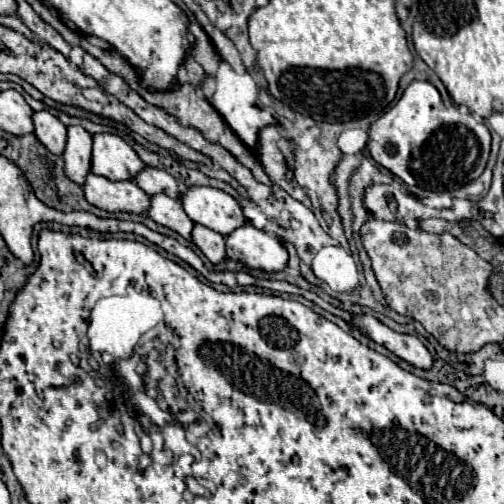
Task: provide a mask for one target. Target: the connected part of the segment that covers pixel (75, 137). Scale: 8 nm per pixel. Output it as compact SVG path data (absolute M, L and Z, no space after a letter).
M67 127L67 149L65 149L65 173L71 181L75 181L77 185L85 183L85 177L91 173L91 153L93 149L93 137L83 129L83 127Z

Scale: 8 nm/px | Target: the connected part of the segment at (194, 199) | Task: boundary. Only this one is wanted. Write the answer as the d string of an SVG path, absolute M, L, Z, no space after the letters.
M189 187L181 195L181 205L191 221L221 233L223 237L249 221L241 205L231 195L213 187Z

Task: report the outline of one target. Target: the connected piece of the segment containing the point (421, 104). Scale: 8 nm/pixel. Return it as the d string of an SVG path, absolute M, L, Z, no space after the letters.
M413 81L401 99L371 125L367 149L379 165L407 185L427 191L453 191L483 173L491 151L491 133L469 111L459 106L445 110L439 91L431 83Z

